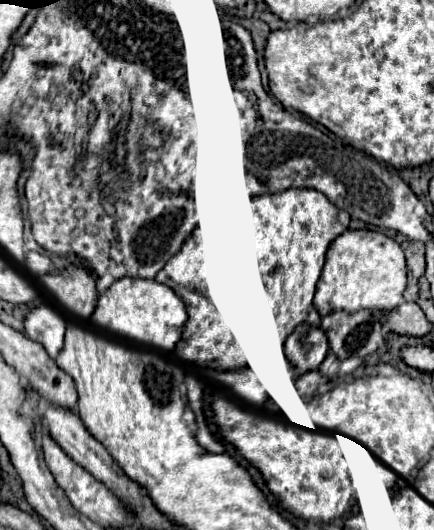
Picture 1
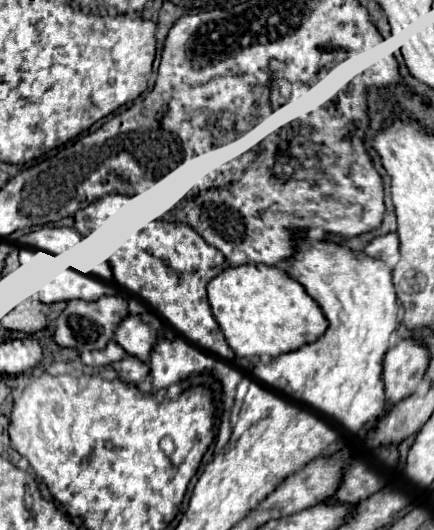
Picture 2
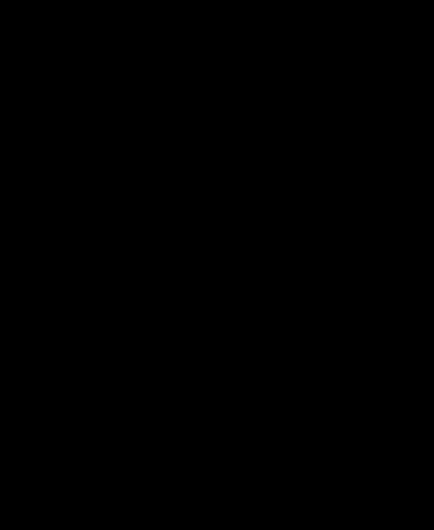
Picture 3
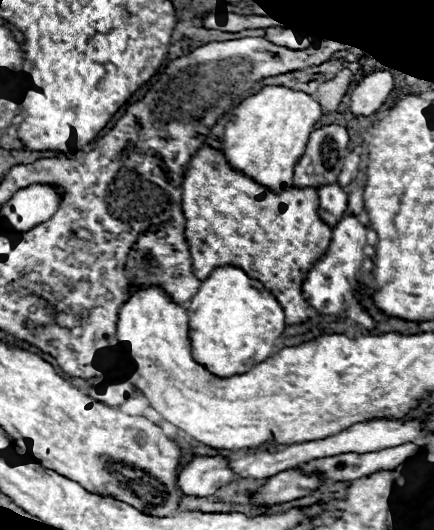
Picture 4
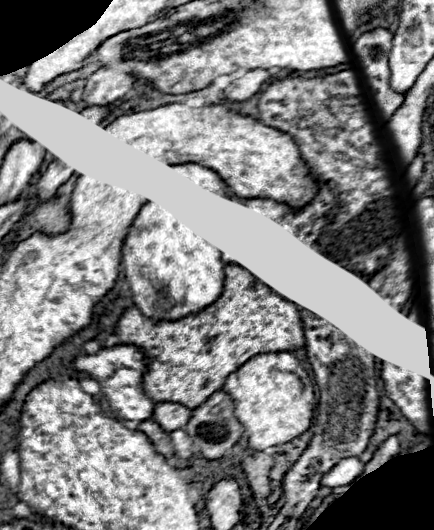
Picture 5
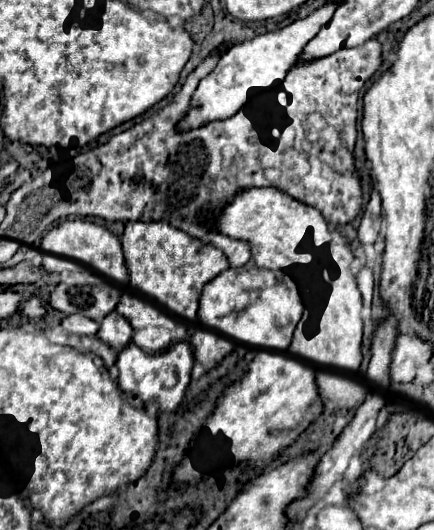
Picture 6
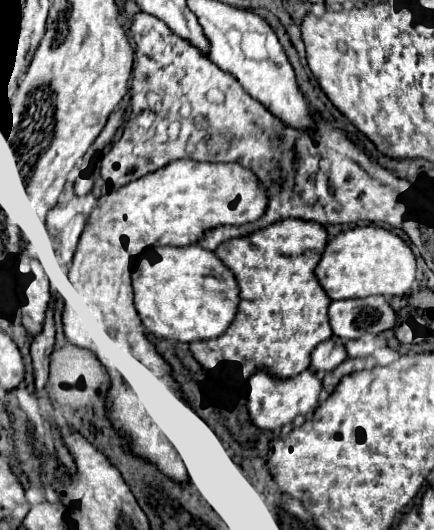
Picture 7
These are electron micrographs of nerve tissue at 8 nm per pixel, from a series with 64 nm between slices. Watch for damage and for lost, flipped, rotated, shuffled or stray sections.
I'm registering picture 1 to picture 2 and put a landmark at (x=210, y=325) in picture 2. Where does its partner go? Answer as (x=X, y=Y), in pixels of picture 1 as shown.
(x=183, y=342)

